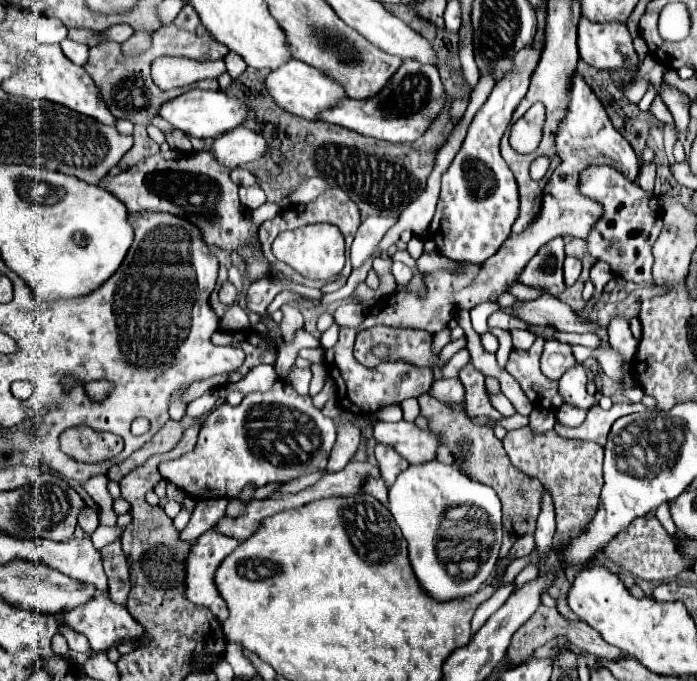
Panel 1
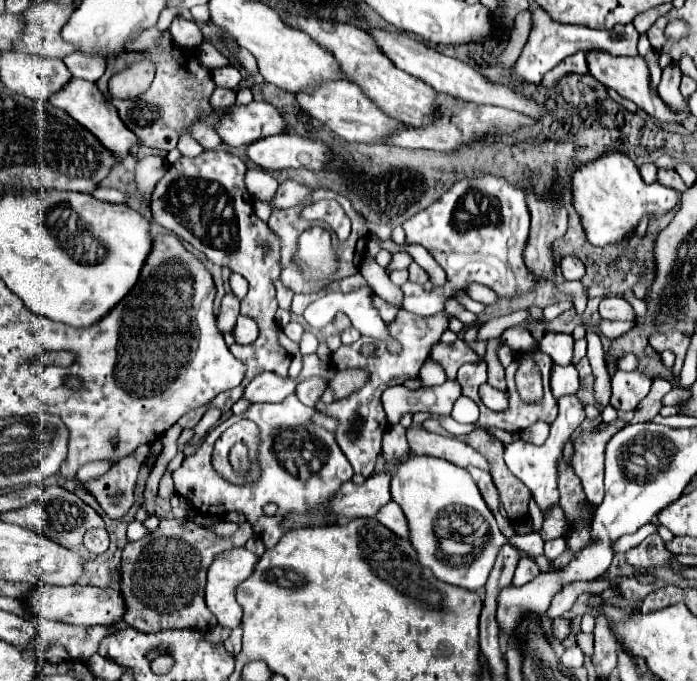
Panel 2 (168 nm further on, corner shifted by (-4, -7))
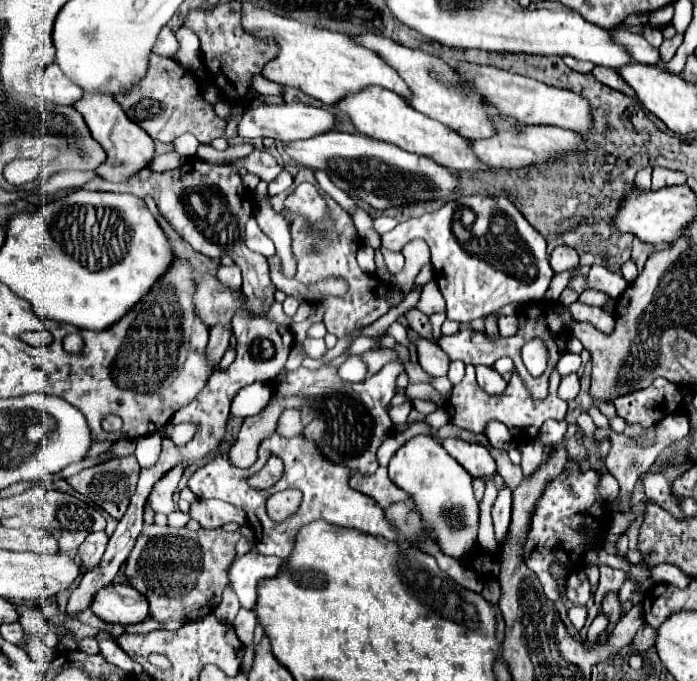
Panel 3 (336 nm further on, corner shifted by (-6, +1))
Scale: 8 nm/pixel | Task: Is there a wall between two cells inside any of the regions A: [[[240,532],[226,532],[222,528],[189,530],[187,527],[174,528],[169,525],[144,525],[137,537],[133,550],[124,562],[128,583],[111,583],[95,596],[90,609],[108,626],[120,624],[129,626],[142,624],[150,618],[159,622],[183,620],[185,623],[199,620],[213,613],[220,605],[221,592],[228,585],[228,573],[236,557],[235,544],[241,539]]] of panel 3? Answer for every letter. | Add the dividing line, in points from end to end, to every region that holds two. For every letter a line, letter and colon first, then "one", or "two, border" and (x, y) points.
A: two, border (128, 583), (146, 597), (150, 617)

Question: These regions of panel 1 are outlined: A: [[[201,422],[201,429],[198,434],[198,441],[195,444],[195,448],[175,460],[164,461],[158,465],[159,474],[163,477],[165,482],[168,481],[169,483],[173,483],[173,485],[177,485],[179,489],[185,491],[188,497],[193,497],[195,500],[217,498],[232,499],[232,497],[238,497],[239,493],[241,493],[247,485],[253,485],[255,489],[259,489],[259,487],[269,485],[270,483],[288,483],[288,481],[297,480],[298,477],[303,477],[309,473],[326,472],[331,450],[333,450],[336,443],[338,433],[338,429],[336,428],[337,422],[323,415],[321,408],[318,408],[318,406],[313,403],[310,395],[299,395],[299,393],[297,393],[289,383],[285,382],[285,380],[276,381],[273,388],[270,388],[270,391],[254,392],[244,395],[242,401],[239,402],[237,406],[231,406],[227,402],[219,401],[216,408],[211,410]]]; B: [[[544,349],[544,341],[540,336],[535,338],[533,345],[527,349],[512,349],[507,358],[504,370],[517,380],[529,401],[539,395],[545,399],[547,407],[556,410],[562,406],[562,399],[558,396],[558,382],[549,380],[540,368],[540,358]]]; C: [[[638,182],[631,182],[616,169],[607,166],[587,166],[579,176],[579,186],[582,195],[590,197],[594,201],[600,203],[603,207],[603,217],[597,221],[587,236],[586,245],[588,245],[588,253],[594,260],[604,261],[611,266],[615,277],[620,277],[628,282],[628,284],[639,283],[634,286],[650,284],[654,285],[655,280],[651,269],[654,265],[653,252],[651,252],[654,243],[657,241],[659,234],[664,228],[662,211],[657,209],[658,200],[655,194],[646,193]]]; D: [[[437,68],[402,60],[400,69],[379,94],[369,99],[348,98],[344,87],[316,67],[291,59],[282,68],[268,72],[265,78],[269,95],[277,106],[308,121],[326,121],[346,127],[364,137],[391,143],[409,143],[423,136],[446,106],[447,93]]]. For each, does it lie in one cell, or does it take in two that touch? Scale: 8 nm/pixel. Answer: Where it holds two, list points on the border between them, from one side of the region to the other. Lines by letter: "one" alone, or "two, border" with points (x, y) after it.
A: one
B: one
C: one
D: two, border (347, 98), (345, 97), (337, 104), (326, 109), (319, 116), (320, 119)

